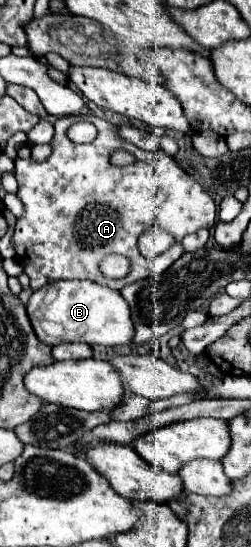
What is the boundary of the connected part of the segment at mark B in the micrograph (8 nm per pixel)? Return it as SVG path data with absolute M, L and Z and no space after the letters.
M55 281L45 285L43 289L35 291L27 303L27 315L31 319L31 325L35 329L35 335L47 343L47 345L59 345L59 343L77 343L85 341L87 345L127 345L133 341L133 323L131 323L131 311L127 307L127 301L123 295L115 289L109 289L107 285L99 285L95 281Z

